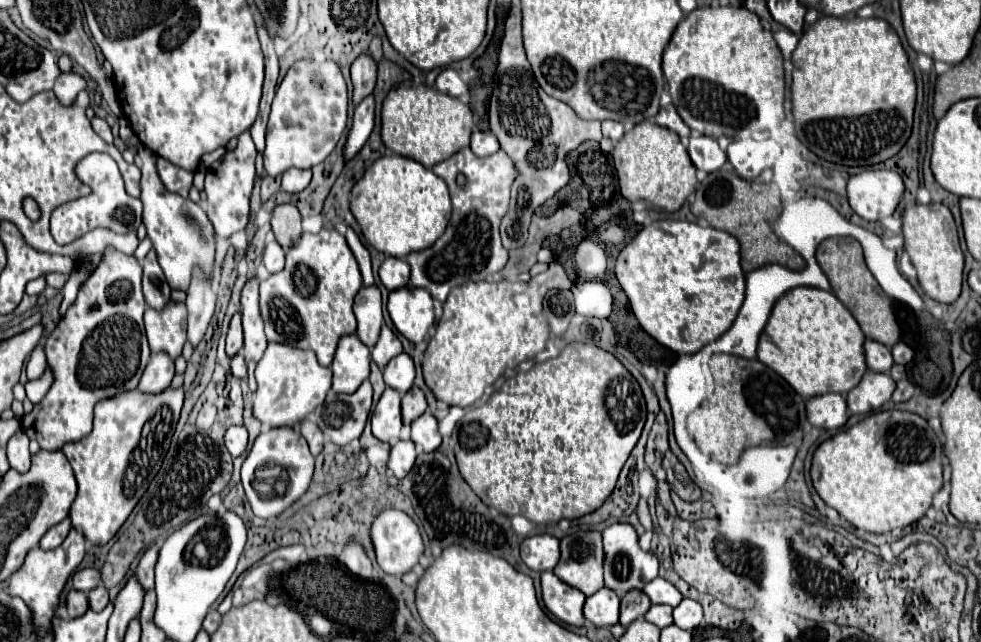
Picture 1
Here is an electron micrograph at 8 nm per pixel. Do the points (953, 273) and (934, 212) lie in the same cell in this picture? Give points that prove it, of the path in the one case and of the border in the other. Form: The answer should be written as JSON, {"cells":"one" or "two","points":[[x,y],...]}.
{"cells":"one","points":[[935,245]]}

